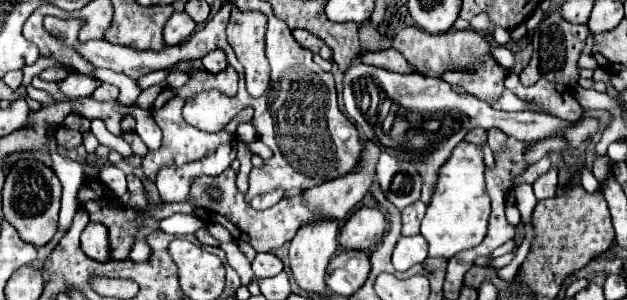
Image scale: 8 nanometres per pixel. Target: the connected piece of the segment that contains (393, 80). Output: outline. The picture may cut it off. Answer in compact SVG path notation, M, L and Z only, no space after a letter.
M358 59L344 71L342 85L346 113L350 119L356 121L358 127L362 127L366 139L370 139L382 151L388 151L396 159L412 159L424 181L420 197L424 205L428 205L434 195L442 165L450 159L454 147L466 137L470 129L482 127L488 131L496 127L508 137L528 143L560 133L572 147L580 147L598 131L600 125L596 117L584 117L582 121L566 123L564 119L546 113L496 111L486 101L480 101L470 93L454 91L452 85L446 83L442 77L426 77L420 73L394 73L380 67L364 65Z

